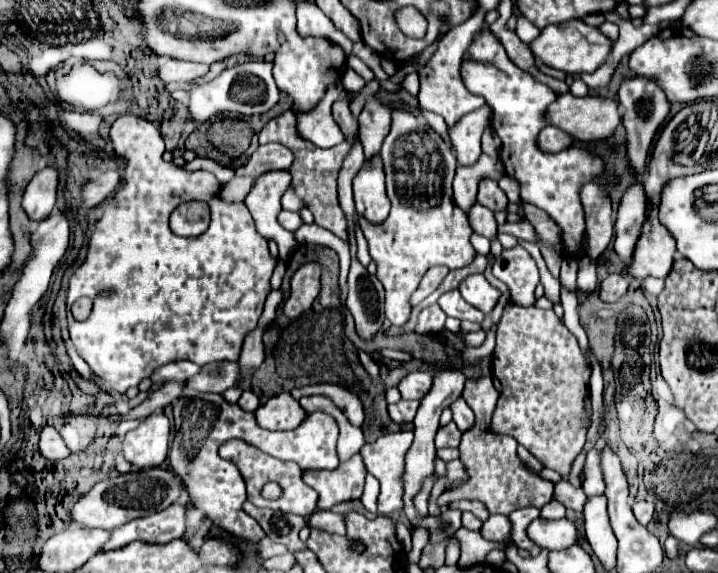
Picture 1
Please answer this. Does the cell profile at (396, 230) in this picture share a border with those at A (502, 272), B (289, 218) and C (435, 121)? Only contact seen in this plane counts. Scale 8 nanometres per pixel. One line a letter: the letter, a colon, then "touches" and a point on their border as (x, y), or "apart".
A: apart
B: apart
C: touches (432, 128)

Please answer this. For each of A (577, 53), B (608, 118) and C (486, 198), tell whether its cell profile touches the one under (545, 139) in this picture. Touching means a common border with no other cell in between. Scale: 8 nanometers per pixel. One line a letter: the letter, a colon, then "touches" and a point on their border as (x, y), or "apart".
A: apart
B: touches (562, 130)
C: apart

